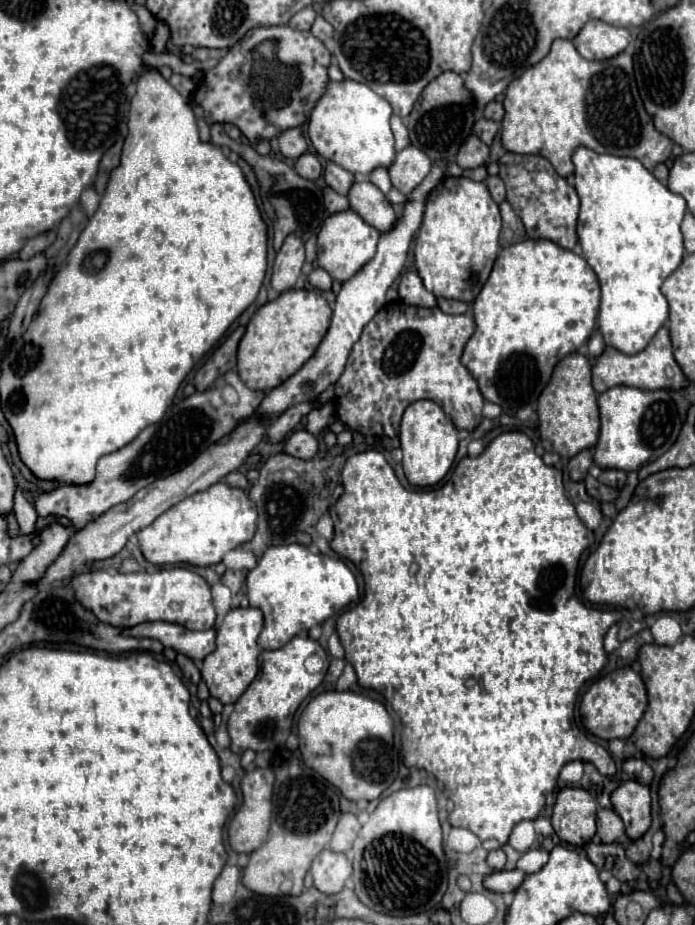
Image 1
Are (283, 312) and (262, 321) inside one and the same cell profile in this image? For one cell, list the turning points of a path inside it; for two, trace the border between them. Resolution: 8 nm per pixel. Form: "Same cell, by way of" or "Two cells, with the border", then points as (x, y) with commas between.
Same cell, by way of (272, 309)

